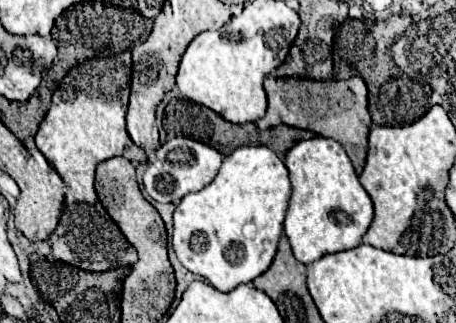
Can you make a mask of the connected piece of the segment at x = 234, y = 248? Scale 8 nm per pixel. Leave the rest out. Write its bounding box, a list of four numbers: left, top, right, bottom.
[173,145,289,291]

